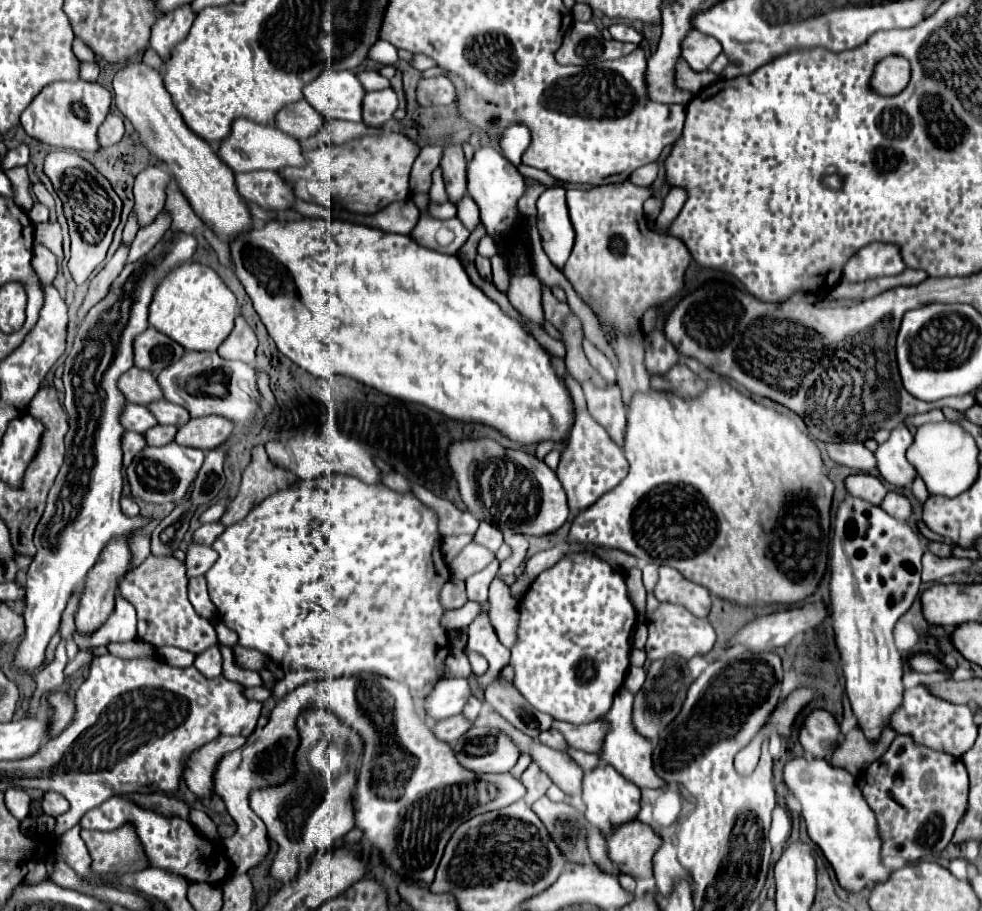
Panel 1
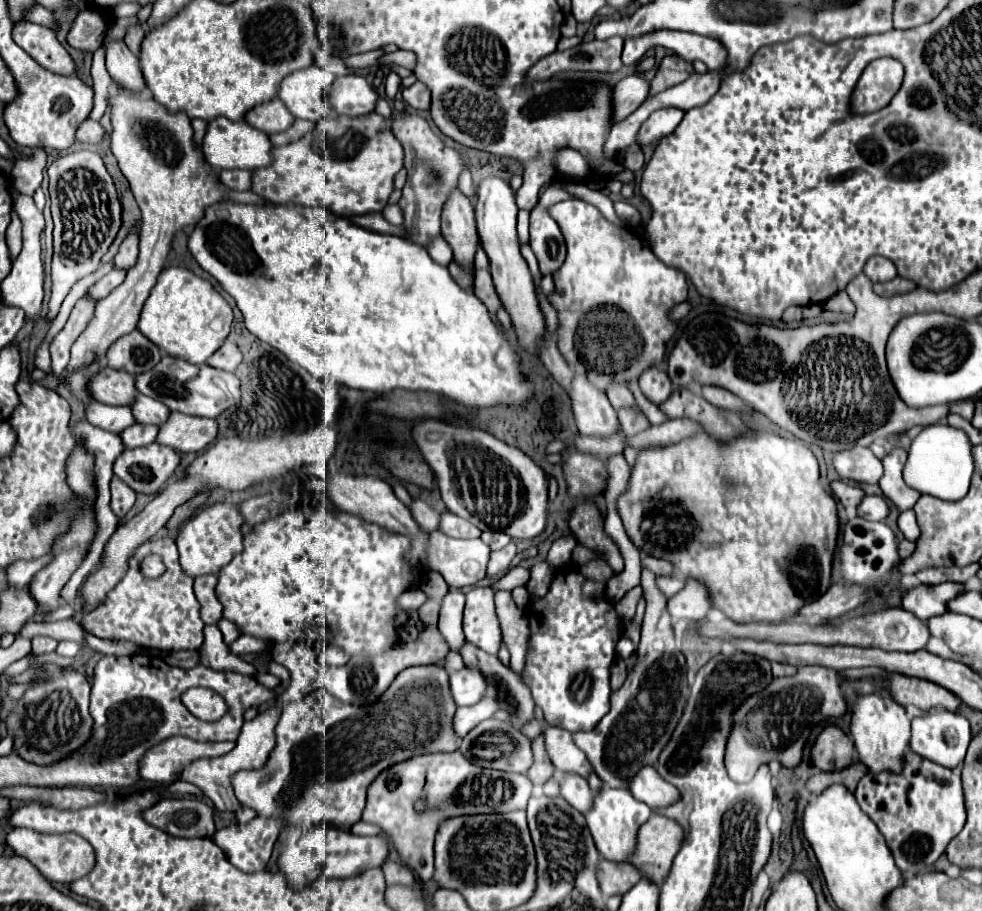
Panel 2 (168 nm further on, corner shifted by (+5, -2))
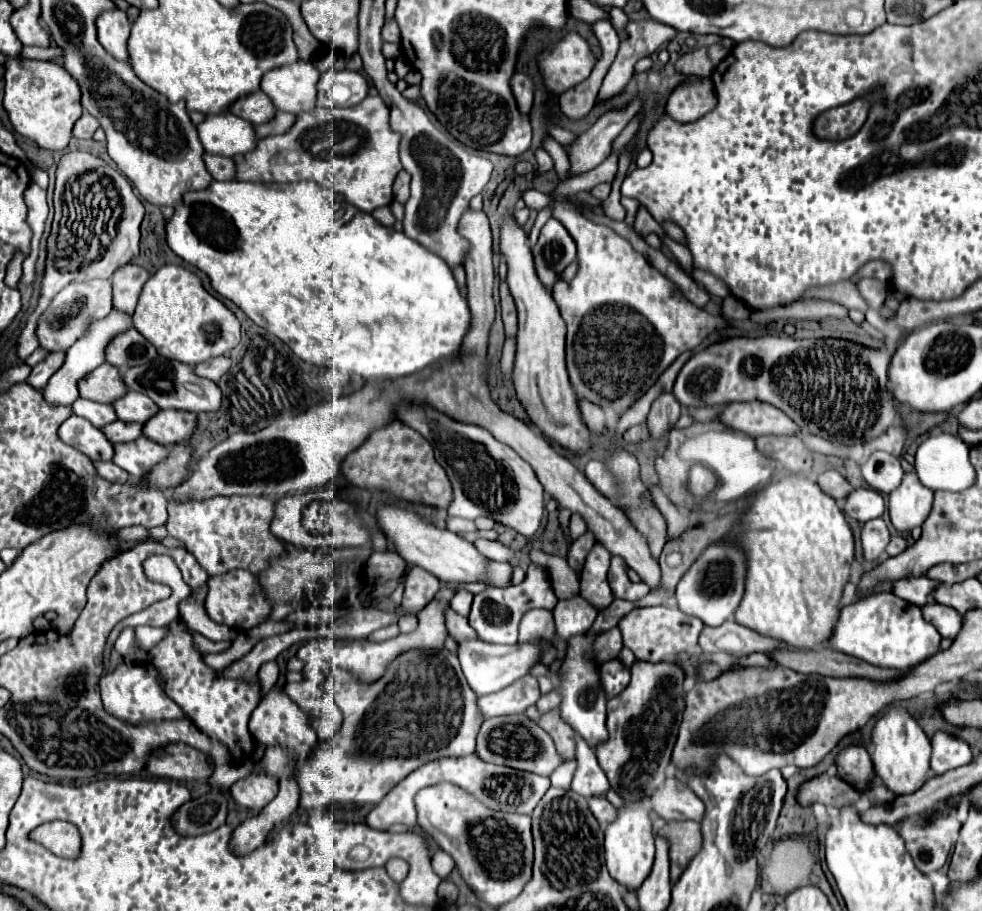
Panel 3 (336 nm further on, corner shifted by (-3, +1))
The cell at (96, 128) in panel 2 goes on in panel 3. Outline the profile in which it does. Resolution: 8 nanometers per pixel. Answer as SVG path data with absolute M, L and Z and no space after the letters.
M84 112L80 118L78 118L78 122L74 124L74 130L72 130L72 134L76 136L76 138L92 138L92 134L98 130L98 120L96 118L92 118L88 112Z

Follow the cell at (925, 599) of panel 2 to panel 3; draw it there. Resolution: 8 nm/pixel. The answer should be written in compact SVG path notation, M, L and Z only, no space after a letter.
M926 576L902 578L900 582L892 582L892 592L906 602L912 602L916 606L924 606L924 604L928 604L928 598L930 598L932 590L936 588L936 584L938 582L932 582Z

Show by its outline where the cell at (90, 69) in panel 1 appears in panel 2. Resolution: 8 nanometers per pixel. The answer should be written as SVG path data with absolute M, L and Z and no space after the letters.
M24 21L14 27L12 39L24 51L28 51L28 55L36 59L44 69L54 71L58 75L66 75L66 77L76 73L76 63L72 55L60 45L52 29Z

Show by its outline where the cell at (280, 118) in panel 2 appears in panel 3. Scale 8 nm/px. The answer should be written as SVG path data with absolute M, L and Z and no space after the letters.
M256 90L252 94L246 94L246 98L232 102L228 112L236 114L238 118L244 118L256 126L256 124L264 124L264 122L272 120L276 110L274 110L272 102L266 98L266 94L262 90Z

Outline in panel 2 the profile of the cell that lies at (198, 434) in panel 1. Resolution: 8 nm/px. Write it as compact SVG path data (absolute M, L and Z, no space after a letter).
M172 413L170 419L160 425L156 443L170 445L180 453L204 451L218 435L218 421L206 417L192 417L184 413Z

